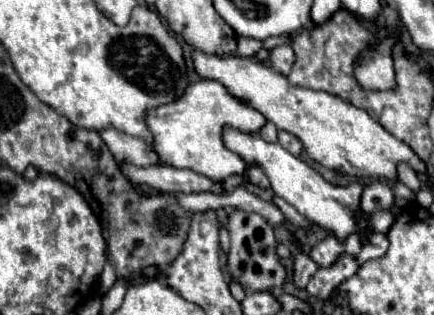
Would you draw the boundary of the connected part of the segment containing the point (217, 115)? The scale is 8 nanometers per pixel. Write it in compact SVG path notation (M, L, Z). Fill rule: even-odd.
M196 81L188 85L176 101L146 113L146 125L152 133L152 149L160 157L160 163L176 169L192 169L212 181L222 181L230 175L244 175L246 171L246 163L224 147L222 125L232 125L244 133L256 133L264 123L264 115L240 103L218 81Z

